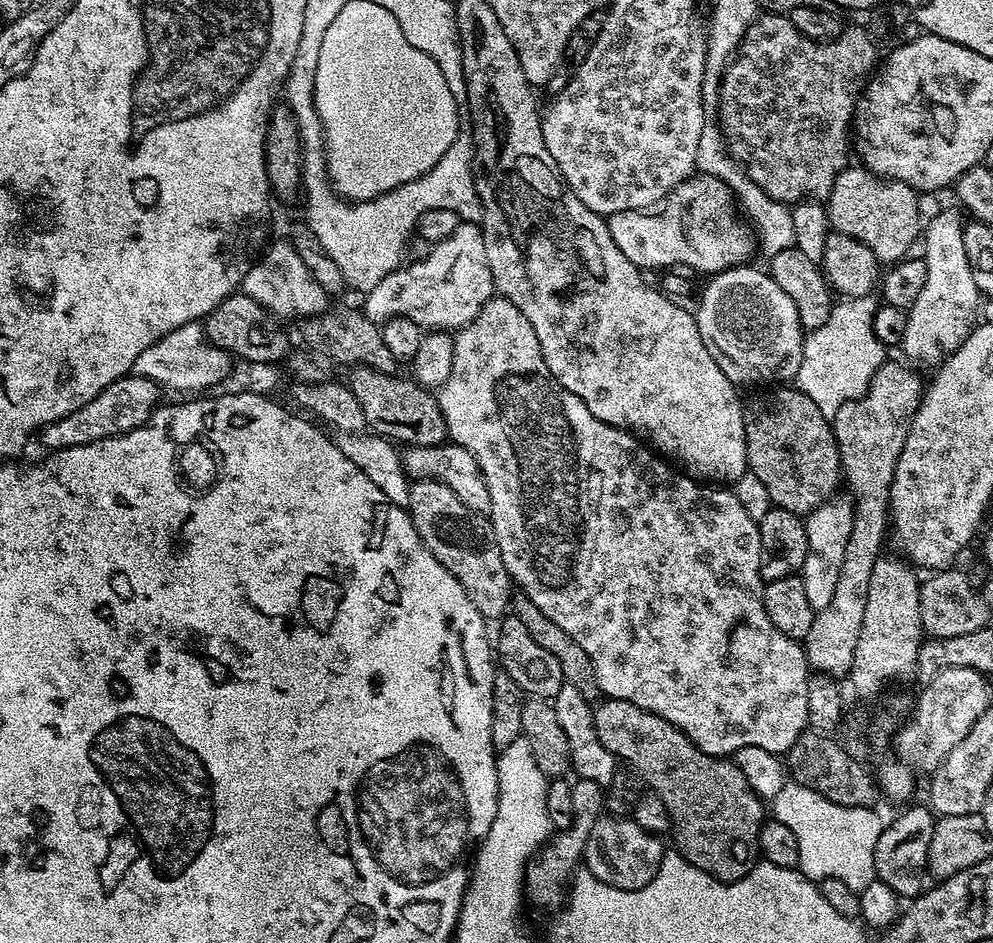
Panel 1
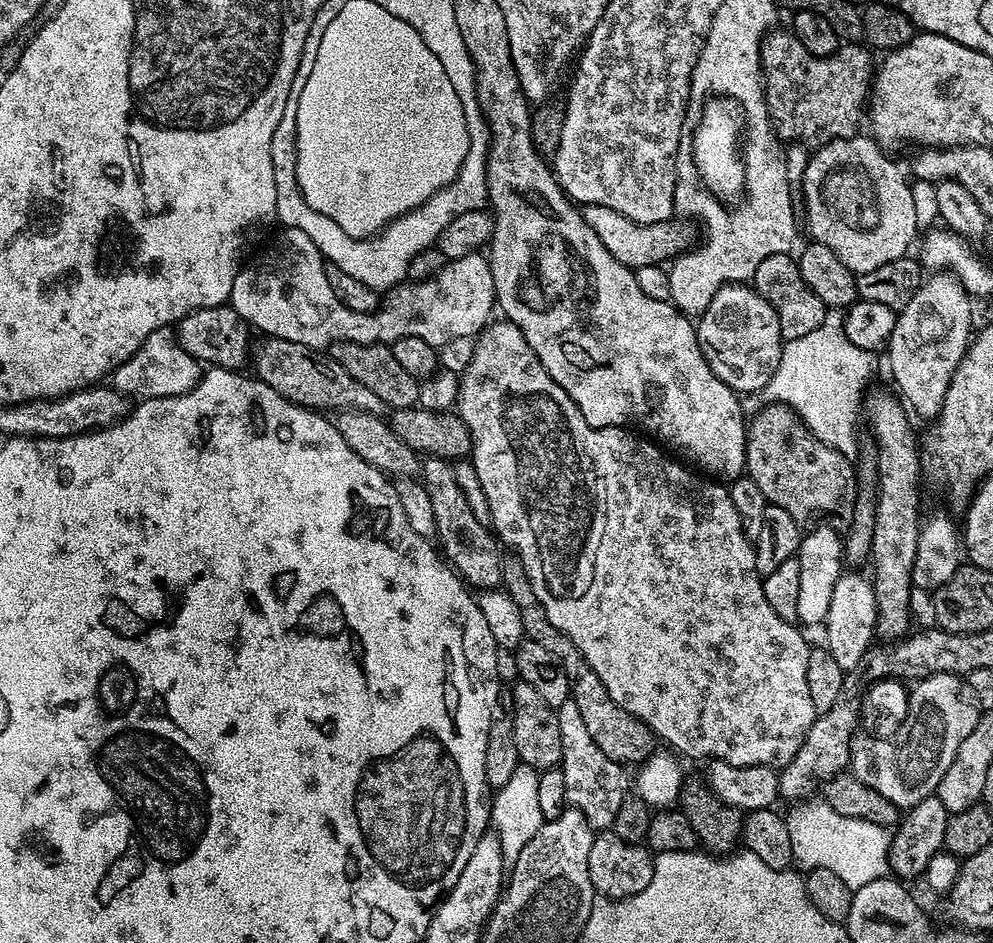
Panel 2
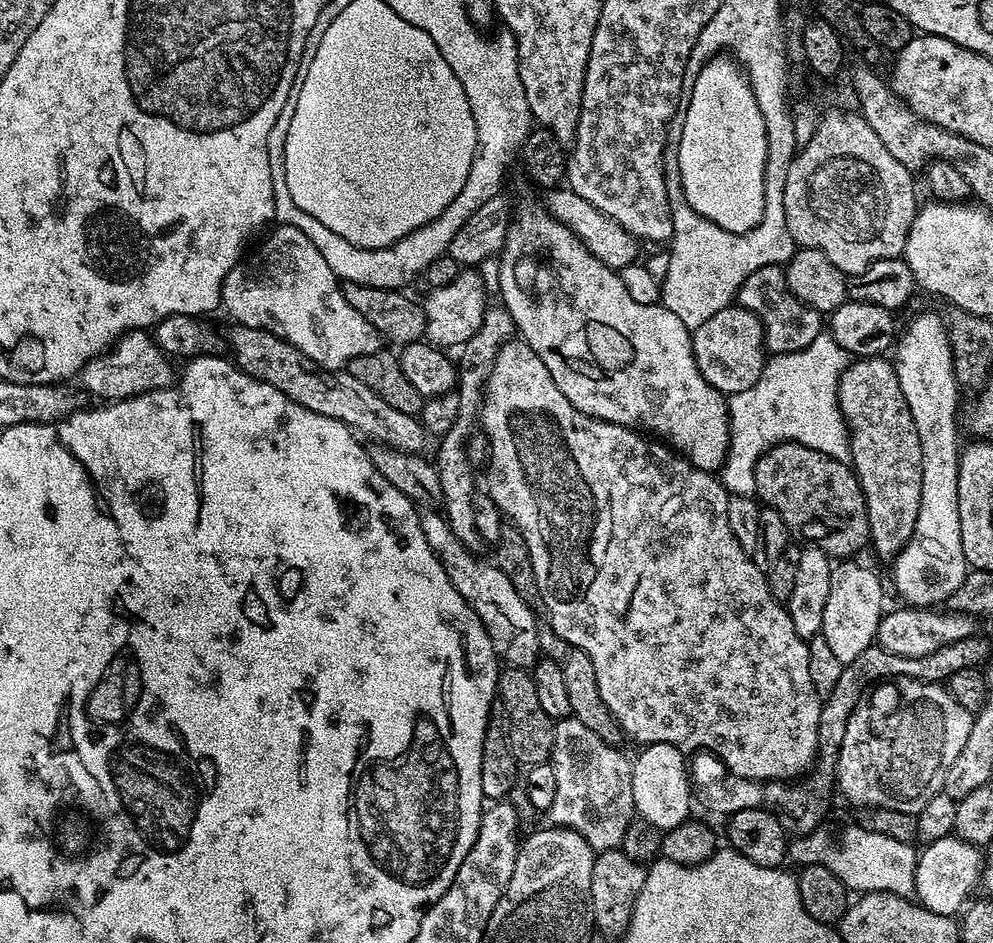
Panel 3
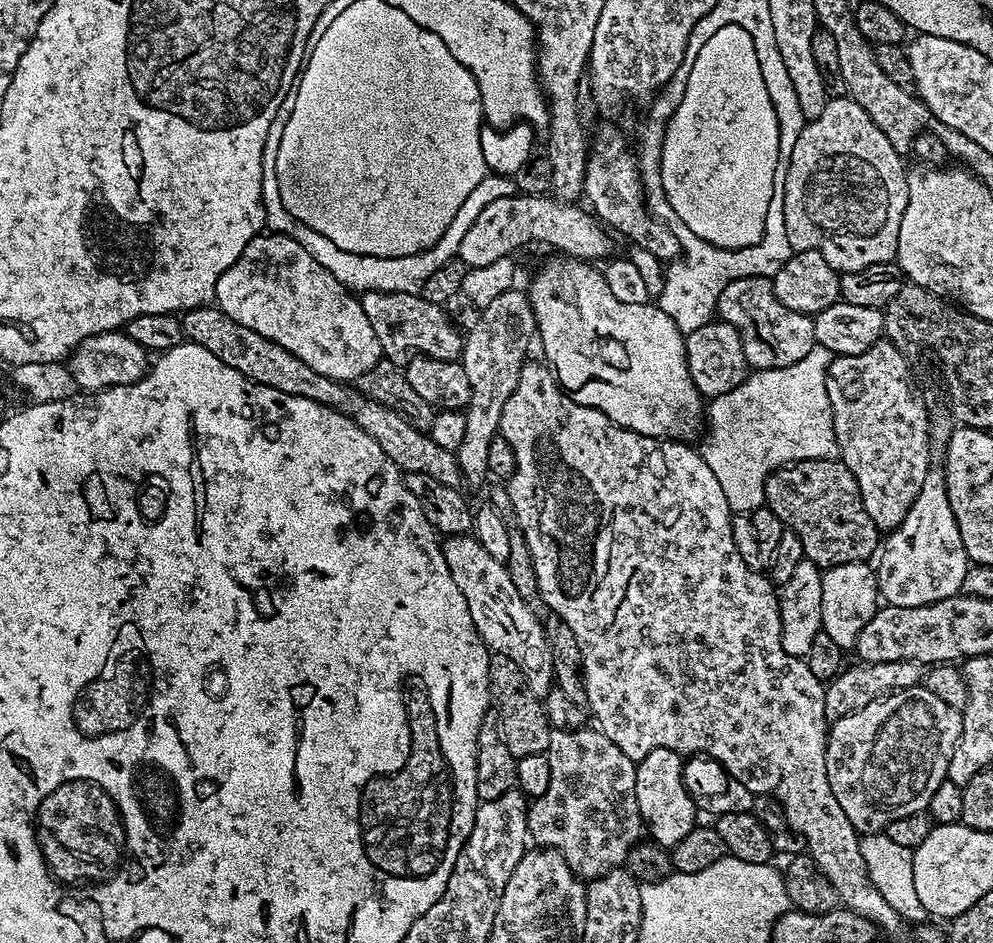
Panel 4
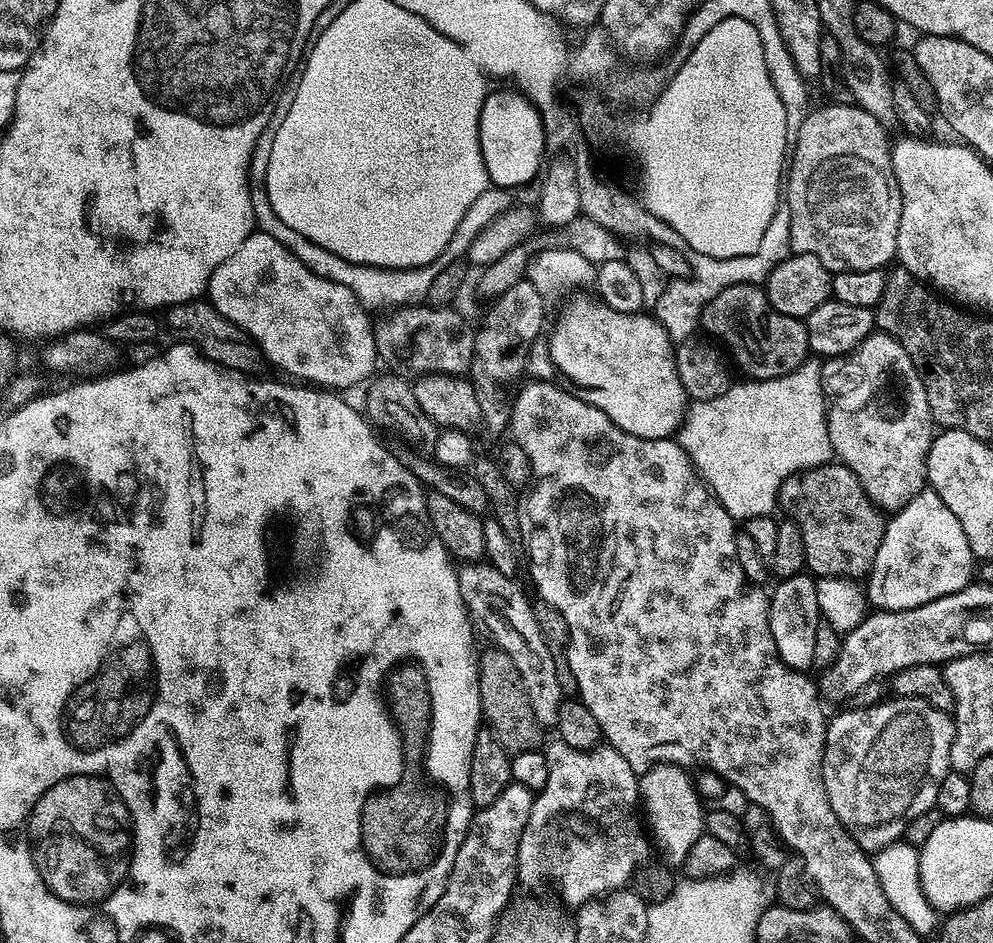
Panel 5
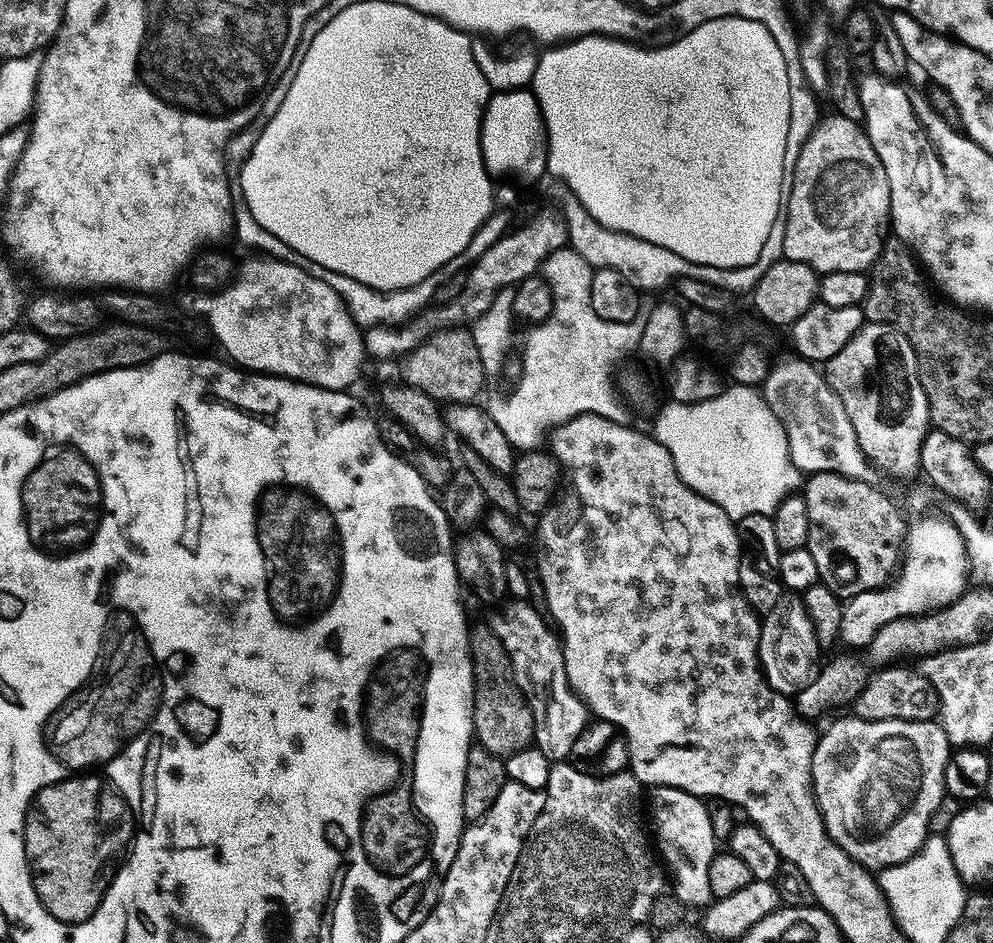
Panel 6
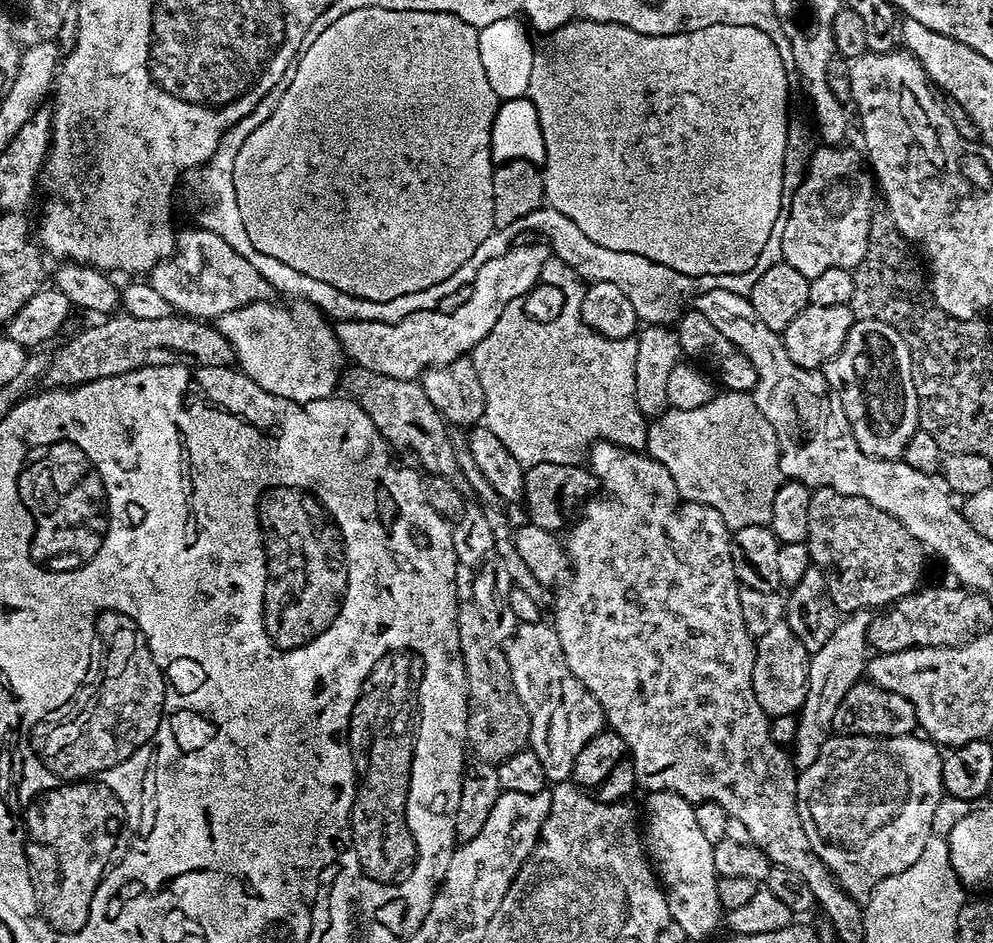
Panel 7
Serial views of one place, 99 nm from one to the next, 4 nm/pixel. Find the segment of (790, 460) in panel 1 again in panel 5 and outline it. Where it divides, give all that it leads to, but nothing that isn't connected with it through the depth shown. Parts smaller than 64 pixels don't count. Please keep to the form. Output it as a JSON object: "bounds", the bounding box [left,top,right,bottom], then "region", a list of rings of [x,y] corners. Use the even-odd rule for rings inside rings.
{"bounds":[778,462,886,578],"region":[[[829,462],[794,473],[784,480],[778,504],[802,530],[806,568],[813,577],[864,578],[872,571],[886,516],[845,464]]]}

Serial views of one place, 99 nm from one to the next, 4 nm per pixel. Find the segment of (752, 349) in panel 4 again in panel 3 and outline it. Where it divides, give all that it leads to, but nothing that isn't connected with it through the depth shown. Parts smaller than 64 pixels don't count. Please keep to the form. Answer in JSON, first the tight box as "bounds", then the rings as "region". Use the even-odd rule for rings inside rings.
{"bounds":[738,264,825,353],"region":[[[779,264],[762,266],[762,270],[754,270],[750,278],[740,288],[738,293],[739,307],[757,312],[764,321],[764,347],[769,353],[797,352],[814,338],[818,338],[825,331],[825,317],[810,306],[801,302],[796,295],[788,289],[788,273]]]}

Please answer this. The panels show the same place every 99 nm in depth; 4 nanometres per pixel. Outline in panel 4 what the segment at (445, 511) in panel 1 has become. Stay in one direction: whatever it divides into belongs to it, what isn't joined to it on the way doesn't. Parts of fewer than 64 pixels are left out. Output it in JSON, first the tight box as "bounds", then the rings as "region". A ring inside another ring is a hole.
{"bounds":[455,286,536,484],"region":[[[513,286],[504,294],[498,295],[494,302],[485,308],[479,309],[476,325],[464,336],[464,352],[460,356],[459,363],[464,365],[466,379],[470,381],[470,402],[464,412],[466,420],[466,432],[463,435],[461,445],[455,450],[456,462],[460,467],[460,475],[463,483],[480,484],[484,476],[489,475],[488,454],[490,442],[497,436],[500,430],[502,418],[502,406],[510,394],[514,394],[514,386],[518,386],[520,367],[529,359],[528,343],[533,343],[536,336],[536,322],[532,318],[532,308],[528,304],[528,297],[519,287]]]}

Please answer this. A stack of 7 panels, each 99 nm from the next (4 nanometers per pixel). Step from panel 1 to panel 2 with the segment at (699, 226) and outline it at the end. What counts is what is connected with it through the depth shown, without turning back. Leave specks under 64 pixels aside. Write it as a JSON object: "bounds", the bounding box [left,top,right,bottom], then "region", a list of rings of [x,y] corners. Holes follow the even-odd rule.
{"bounds":[582,204,689,270],"region":[[[586,204],[582,211],[590,230],[598,234],[598,242],[602,242],[602,246],[606,246],[606,250],[610,250],[610,254],[614,254],[614,258],[627,268],[635,270],[651,264],[663,265],[680,253],[689,251],[688,228],[679,224],[679,219],[663,220],[661,224],[639,224],[626,218],[618,210],[610,210],[610,206]]]}

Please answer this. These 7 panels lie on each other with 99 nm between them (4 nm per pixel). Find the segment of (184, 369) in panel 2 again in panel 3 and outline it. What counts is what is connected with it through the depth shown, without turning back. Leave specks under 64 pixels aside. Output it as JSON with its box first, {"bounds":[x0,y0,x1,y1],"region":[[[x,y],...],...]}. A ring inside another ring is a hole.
{"bounds":[78,331,173,402],"region":[[[147,331],[125,332],[107,352],[96,356],[78,374],[79,387],[89,397],[97,396],[100,402],[129,400],[131,396],[141,396],[156,388],[167,388],[173,383],[172,364],[168,353],[156,345],[155,339]]]}

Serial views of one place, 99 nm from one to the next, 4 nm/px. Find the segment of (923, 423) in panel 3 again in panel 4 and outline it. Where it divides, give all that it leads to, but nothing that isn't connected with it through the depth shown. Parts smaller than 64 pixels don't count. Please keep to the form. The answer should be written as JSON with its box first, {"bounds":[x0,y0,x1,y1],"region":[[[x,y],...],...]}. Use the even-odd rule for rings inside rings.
{"bounds":[878,411,970,607],"region":[[[947,411],[931,413],[928,426],[928,459],[931,463],[926,482],[922,482],[922,490],[918,490],[918,498],[914,498],[910,514],[906,514],[904,521],[883,541],[878,556],[884,567],[879,581],[879,599],[885,605],[926,607],[942,599],[950,599],[960,592],[968,573],[970,561],[966,546],[962,546],[962,534],[958,534],[958,522],[950,508],[944,469],[941,467],[953,431],[954,424]]]}

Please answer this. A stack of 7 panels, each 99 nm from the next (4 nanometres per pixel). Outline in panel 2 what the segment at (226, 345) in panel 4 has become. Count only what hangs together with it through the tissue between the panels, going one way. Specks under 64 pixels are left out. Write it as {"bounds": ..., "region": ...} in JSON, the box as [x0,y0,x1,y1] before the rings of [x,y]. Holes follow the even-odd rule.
{"bounds":[250,336,386,414],"region":[[[269,336],[261,341],[257,348],[255,345],[250,356],[251,367],[256,367],[254,375],[256,379],[266,382],[266,386],[278,390],[278,394],[282,394],[282,398],[291,404],[300,404],[313,410],[336,408],[373,414],[385,411],[386,405],[380,401],[378,394],[362,386],[362,382],[352,377],[331,355],[277,336]]]}

